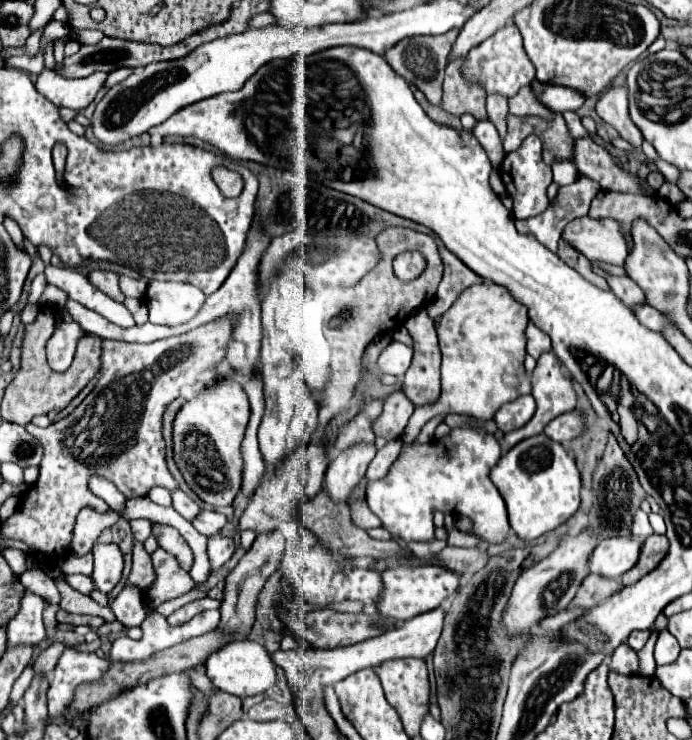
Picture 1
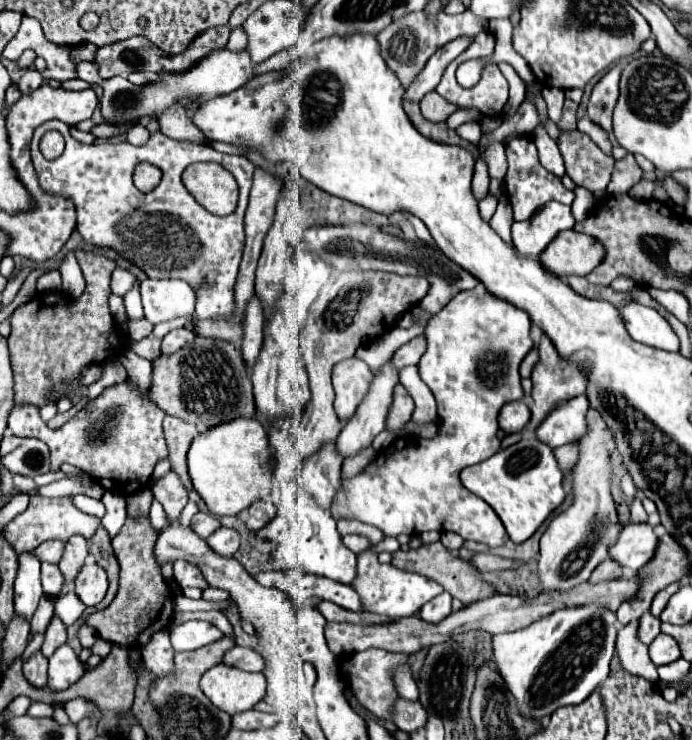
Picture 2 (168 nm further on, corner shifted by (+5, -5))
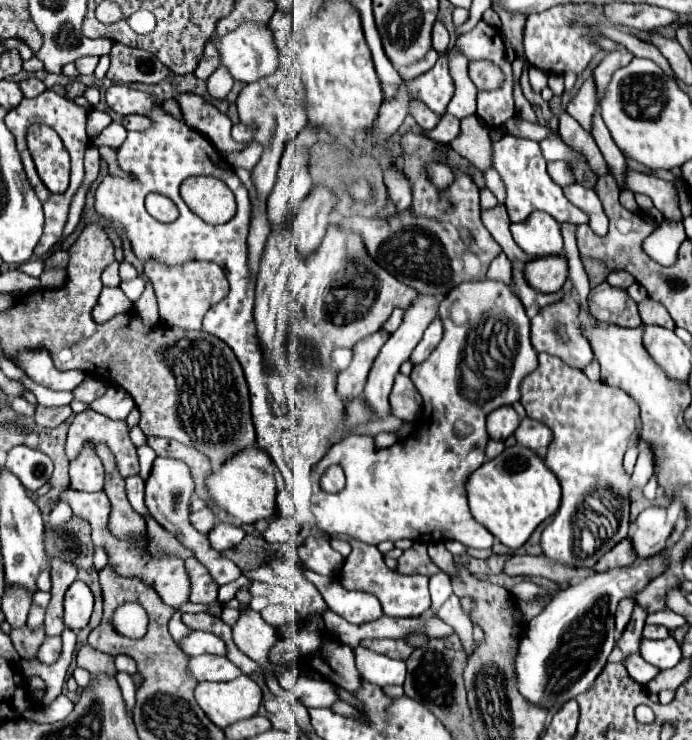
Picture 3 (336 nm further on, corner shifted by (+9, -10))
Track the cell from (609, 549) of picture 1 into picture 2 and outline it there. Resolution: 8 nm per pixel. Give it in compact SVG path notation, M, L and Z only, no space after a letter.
M630 523L622 529L618 543L610 547L610 557L622 563L626 575L638 573L650 559L654 559L658 537L650 523Z

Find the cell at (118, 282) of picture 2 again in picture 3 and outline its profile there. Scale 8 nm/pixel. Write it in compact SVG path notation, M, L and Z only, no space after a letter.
M118 262L110 264L104 272L102 272L102 284L104 286L112 286L118 288L120 286L120 276L118 276Z

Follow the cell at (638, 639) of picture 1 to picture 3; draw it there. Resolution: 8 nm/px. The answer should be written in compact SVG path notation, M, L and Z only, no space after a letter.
M646 624L644 626L644 638L650 638L650 640L660 640L660 638L666 638L670 636L670 632L662 626L652 626L652 624Z

